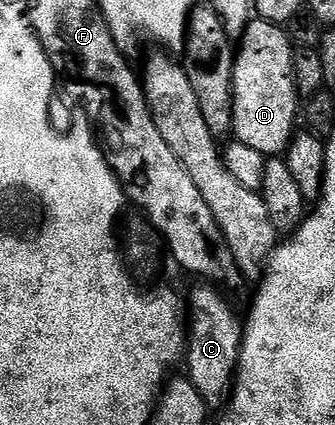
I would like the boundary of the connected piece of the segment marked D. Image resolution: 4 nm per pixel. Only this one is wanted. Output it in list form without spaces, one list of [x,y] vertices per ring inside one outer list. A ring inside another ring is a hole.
[[[261,18],[249,21],[242,33],[240,47],[234,58],[234,122],[233,139],[244,146],[250,146],[265,158],[278,158],[289,149],[296,134],[294,123],[298,120],[300,97],[294,84],[294,54],[292,41],[285,27],[273,24]]]

